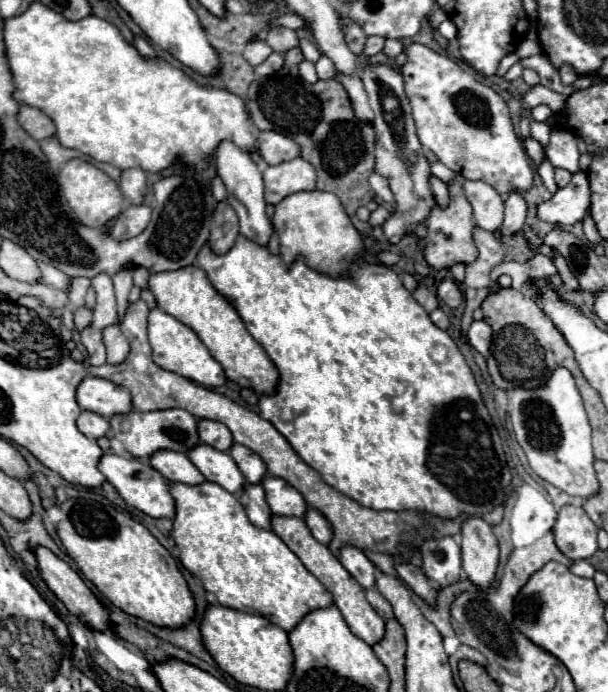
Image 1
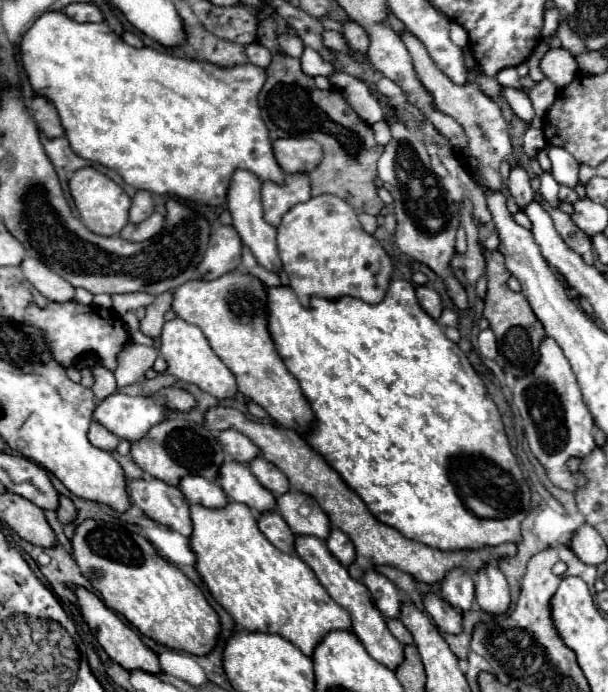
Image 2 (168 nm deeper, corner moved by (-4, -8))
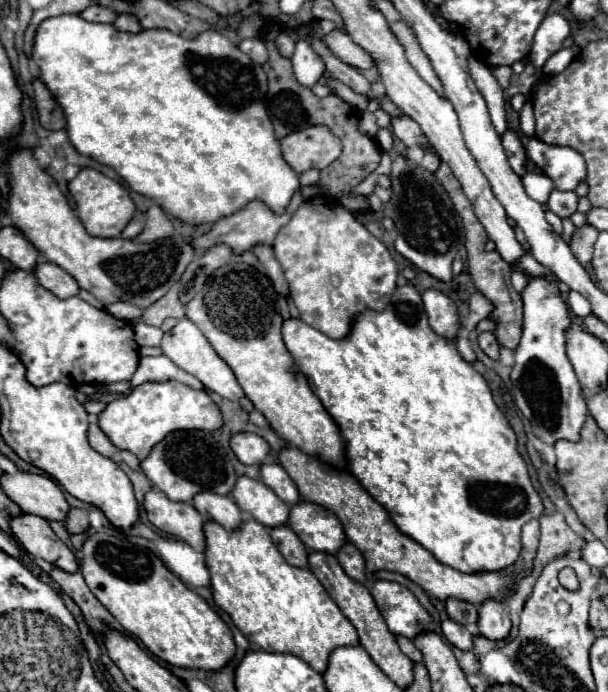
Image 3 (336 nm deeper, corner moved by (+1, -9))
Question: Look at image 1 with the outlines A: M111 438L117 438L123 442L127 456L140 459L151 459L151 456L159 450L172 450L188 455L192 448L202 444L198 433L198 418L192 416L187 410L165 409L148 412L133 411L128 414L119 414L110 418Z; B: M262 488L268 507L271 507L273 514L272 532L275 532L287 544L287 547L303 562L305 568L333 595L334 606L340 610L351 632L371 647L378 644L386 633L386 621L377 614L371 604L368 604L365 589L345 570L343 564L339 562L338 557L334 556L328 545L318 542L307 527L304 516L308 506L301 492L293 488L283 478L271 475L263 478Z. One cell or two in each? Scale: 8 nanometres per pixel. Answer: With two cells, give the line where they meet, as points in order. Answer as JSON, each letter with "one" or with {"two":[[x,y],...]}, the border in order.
{"A":"one","B":{"two":[[273,515],[288,516],[303,518]]}}

